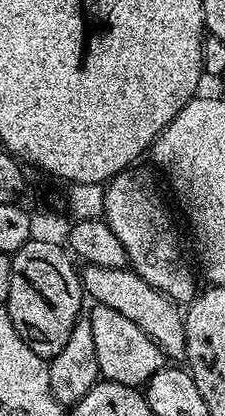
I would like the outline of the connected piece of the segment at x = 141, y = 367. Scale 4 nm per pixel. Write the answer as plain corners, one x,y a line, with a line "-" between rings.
100,307
90,308
89,318
93,325
93,341
97,348
97,365
100,376
108,383
142,388
165,365
165,356
159,345
150,339
133,321
121,317
114,309

